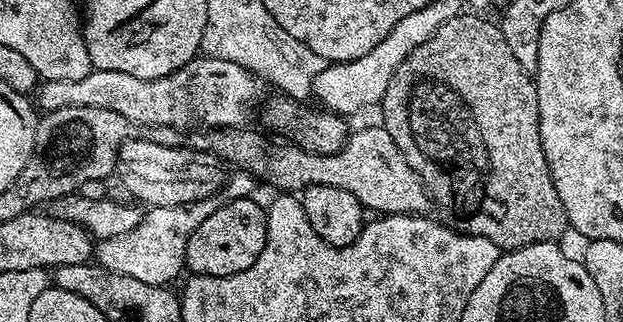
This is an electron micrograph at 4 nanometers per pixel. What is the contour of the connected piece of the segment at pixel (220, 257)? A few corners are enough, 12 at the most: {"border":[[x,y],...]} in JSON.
{"border":[[254,196],[224,200],[193,231],[186,268],[224,277],[253,267],[267,238]]}

